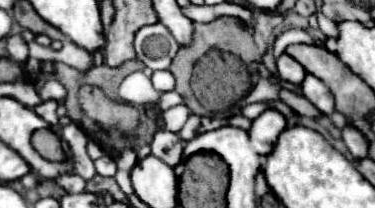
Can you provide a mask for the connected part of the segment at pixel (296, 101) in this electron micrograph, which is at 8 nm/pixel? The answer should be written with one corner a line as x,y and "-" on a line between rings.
286,89
280,91
280,97
282,97
282,101
284,101
286,105
290,105
290,107
292,107
298,115
302,115
302,117
318,119
318,117
322,115
316,107
312,107
312,103
308,103
308,99
304,99
304,97
300,97
300,95
294,95
294,93
286,91

